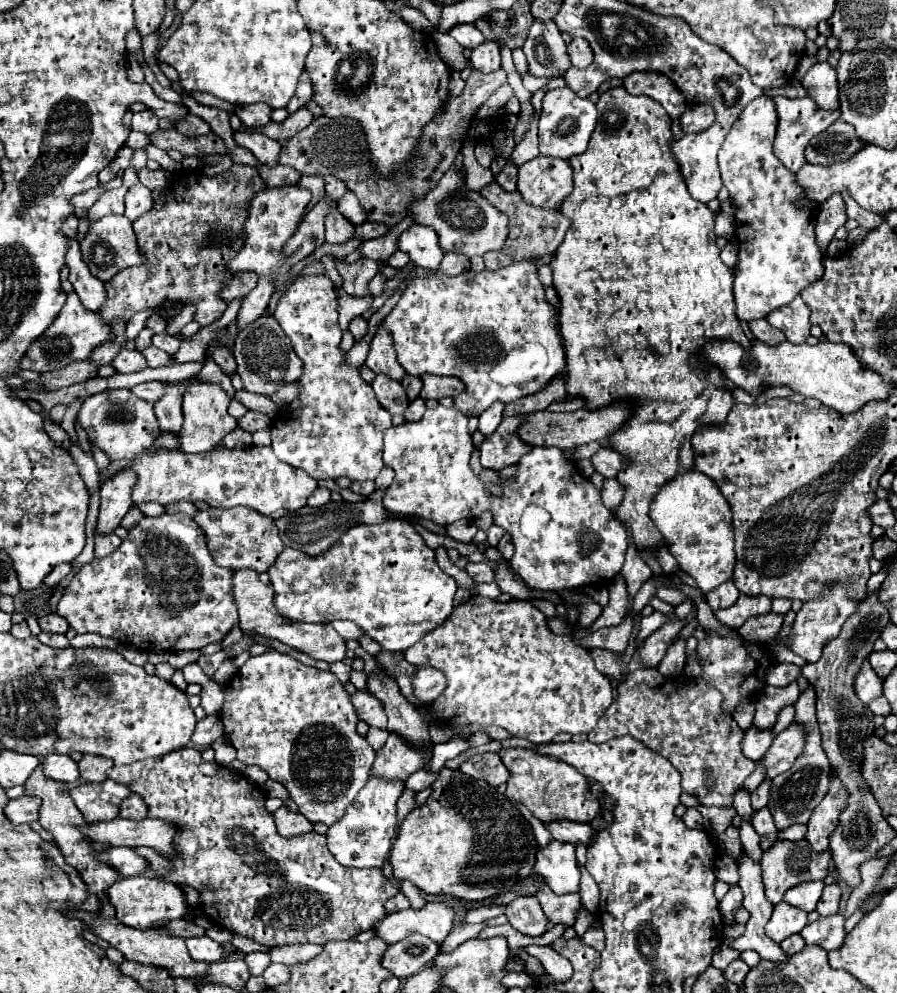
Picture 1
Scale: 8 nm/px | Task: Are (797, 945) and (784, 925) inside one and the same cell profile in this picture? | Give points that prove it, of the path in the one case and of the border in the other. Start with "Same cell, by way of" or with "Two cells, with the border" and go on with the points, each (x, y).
Two cells, with the border (779, 943), (782, 942), (782, 940), (785, 940), (786, 938), (793, 936), (794, 934), (800, 933)

